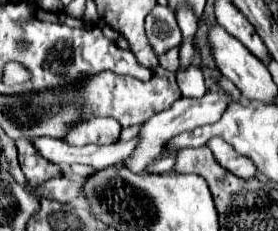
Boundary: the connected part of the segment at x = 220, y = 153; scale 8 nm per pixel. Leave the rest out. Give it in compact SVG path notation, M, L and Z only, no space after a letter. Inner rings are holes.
M214 137L212 141L208 141L208 145L210 145L216 161L218 161L224 169L232 171L234 175L238 175L238 177L242 177L242 179L254 177L254 173L256 173L254 161L248 161L248 157L236 153L236 149L232 149L232 145L228 145L226 141L220 141L220 137Z

